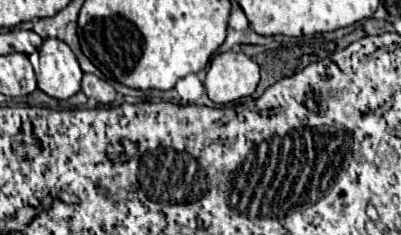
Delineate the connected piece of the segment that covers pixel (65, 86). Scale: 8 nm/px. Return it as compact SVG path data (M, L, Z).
M45 39L37 49L37 87L55 99L69 99L81 91L83 71L73 51L57 39Z

